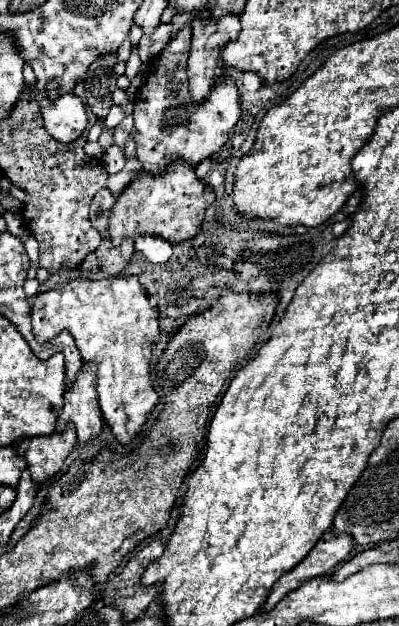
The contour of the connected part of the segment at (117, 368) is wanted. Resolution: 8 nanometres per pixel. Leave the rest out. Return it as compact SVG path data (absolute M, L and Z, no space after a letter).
M113 276L103 280L71 280L63 286L57 286L49 292L37 294L31 306L31 322L33 334L43 344L55 338L61 330L69 330L77 342L77 348L87 362L97 364L97 396L99 406L103 412L105 422L111 426L115 438L121 444L127 444L135 438L141 426L147 420L147 414L157 404L159 396L151 386L149 378L149 360L151 360L151 344L159 338L159 324L157 324L159 310L149 304L149 298L139 284L137 276Z

